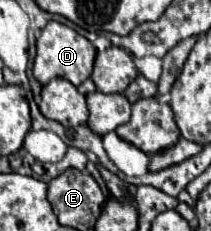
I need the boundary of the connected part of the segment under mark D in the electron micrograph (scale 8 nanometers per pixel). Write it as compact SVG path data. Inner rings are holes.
M51 20L37 38L37 56L33 64L33 76L41 84L47 84L53 78L65 78L71 84L79 86L83 80L91 76L93 62L95 62L95 46L85 36L77 34L73 28Z

